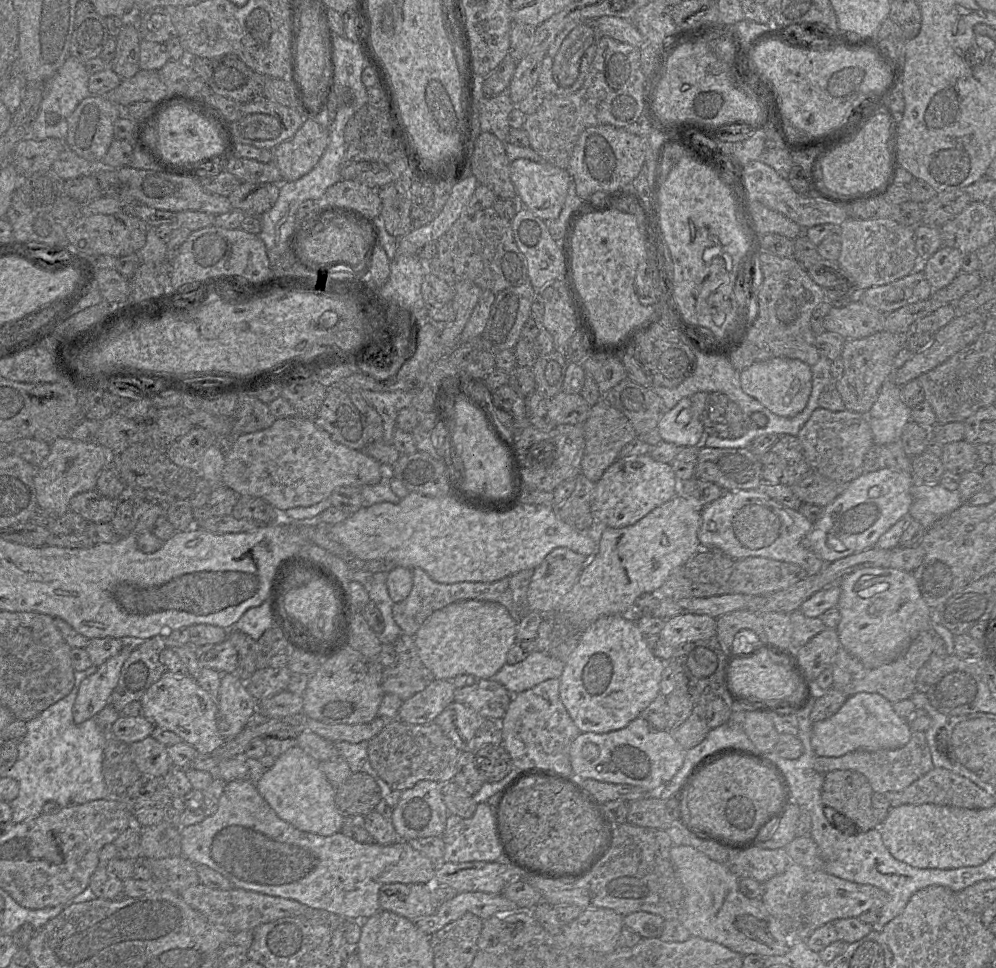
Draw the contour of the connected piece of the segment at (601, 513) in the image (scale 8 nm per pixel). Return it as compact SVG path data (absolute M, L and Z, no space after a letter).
M649 454L618 458L595 483L591 513L599 526L622 528L635 524L677 494L678 480L670 464L658 462Z

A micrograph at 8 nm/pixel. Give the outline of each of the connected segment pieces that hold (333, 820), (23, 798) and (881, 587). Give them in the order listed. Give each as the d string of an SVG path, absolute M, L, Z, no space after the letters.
M299 746L288 749L275 758L273 766L266 770L256 788L275 813L295 828L320 836L340 832L344 817L335 803L335 788L319 768L319 762Z
M92 665L84 671L74 670L74 686L71 692L38 716L26 722L27 732L17 745L17 760L11 768L2 773L2 776L14 778L19 783L18 796L9 802L12 809L11 822L20 823L39 816L42 814L43 805L49 800L56 801L61 807L65 808L110 797L103 776L104 750L109 736L99 730L95 719L88 719L80 724L76 724L73 720L73 706L80 684L86 677L92 675L97 668Z
M872 567L856 570L839 580L837 609L841 620L836 628L841 646L867 668L877 668L901 656L921 632L931 629L931 608L920 594L911 572L896 568Z

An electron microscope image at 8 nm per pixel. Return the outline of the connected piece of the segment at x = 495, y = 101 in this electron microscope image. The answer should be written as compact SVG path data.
M508 89L495 97L482 97L479 100L479 122L482 132L494 134L499 140L506 141L511 129L508 116L516 107Z

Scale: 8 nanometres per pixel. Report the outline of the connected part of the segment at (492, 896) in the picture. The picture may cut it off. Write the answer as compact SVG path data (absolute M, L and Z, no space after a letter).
M463 892L440 903L436 912L414 921L415 926L430 936L461 916L471 913L486 920L495 914L506 914L521 910L518 906L499 893Z

